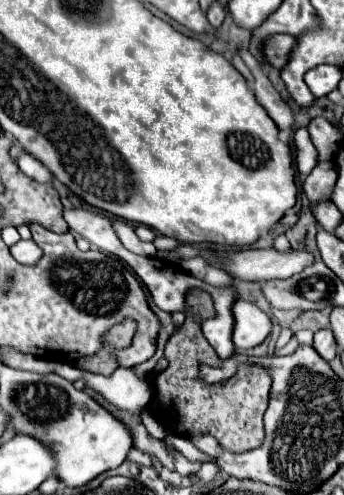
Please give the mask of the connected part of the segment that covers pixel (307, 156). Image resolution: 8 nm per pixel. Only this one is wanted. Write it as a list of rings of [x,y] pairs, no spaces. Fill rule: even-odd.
[[[306,127],[296,129],[294,143],[296,143],[296,169],[298,169],[300,177],[306,177],[318,163],[318,151],[312,145],[312,139],[310,139],[310,133]]]

